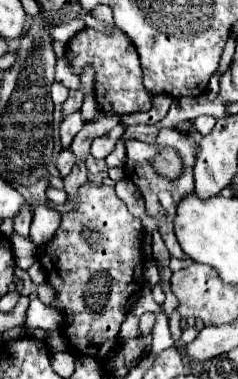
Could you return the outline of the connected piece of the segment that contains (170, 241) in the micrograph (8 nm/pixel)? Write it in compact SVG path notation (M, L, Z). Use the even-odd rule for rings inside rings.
M162 129L156 137L154 143L144 143L144 141L128 141L126 143L126 165L124 165L124 175L140 189L144 201L146 201L146 211L152 215L152 217L158 217L160 219L160 235L170 251L172 257L176 259L182 259L186 261L188 255L182 253L182 247L178 245L176 241L176 235L174 235L174 217L176 217L176 209L178 209L178 203L192 195L194 193L194 179L192 179L192 167L194 167L194 143L192 139L188 139L186 135L182 135L182 141L180 141L180 133L176 129ZM166 147L174 147L178 153L180 153L180 159L182 159L182 175L178 179L166 179L162 175L158 175L158 171L152 167L152 159L160 153L160 149L166 149Z

